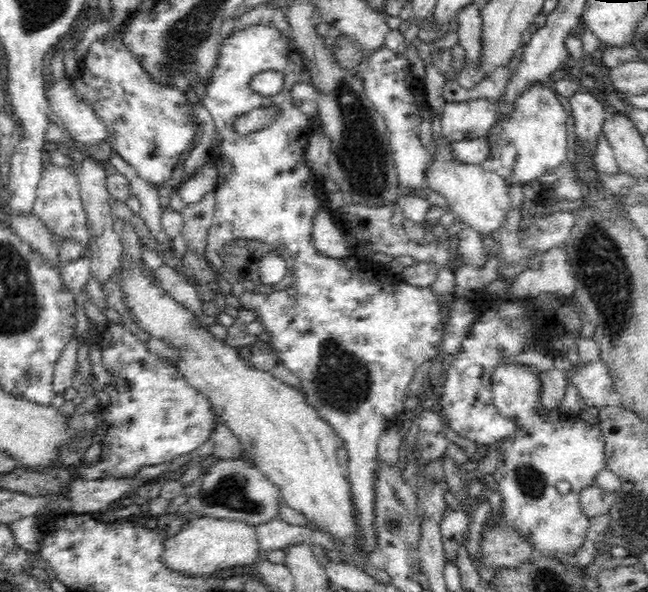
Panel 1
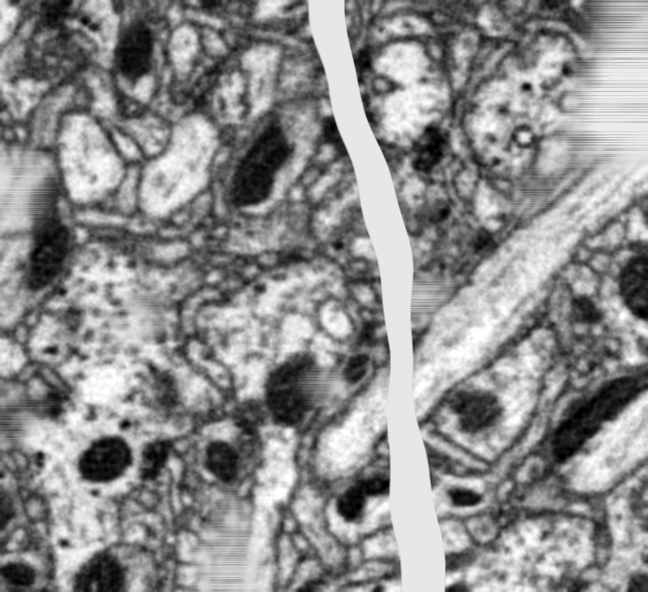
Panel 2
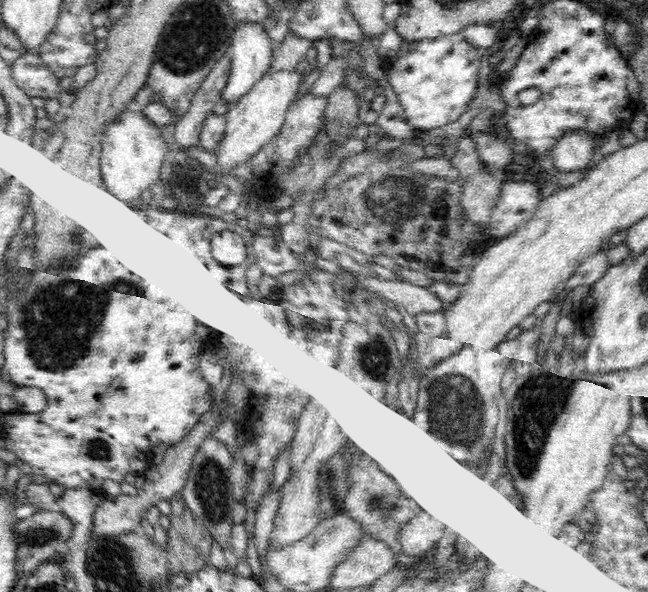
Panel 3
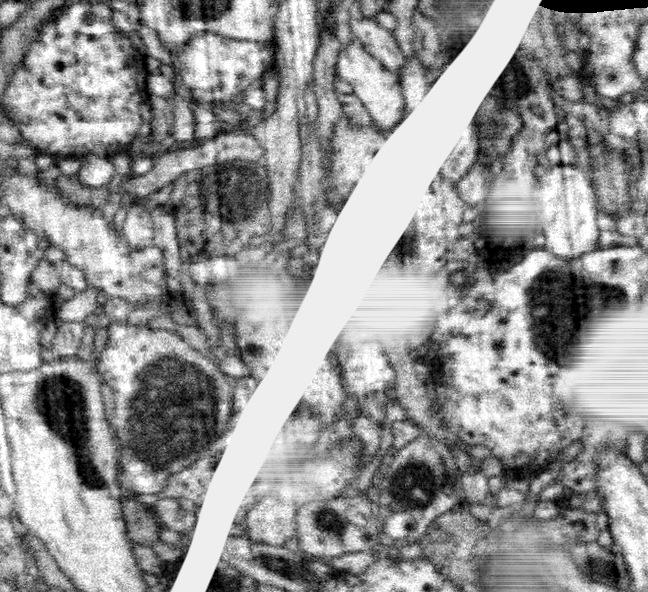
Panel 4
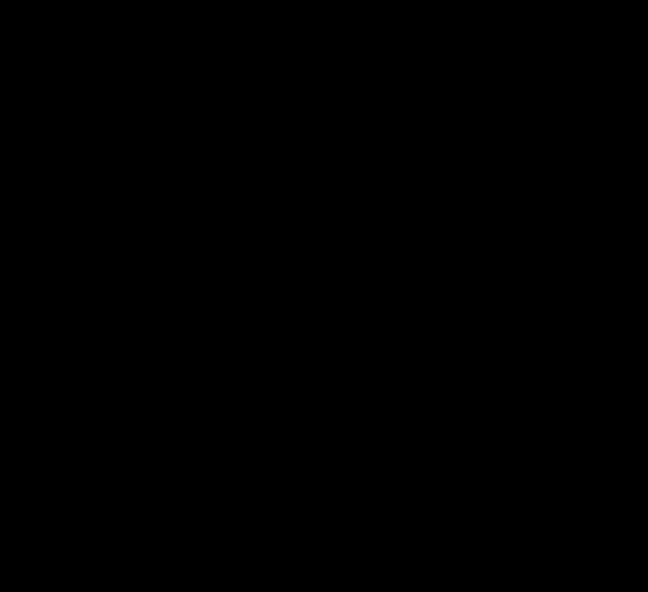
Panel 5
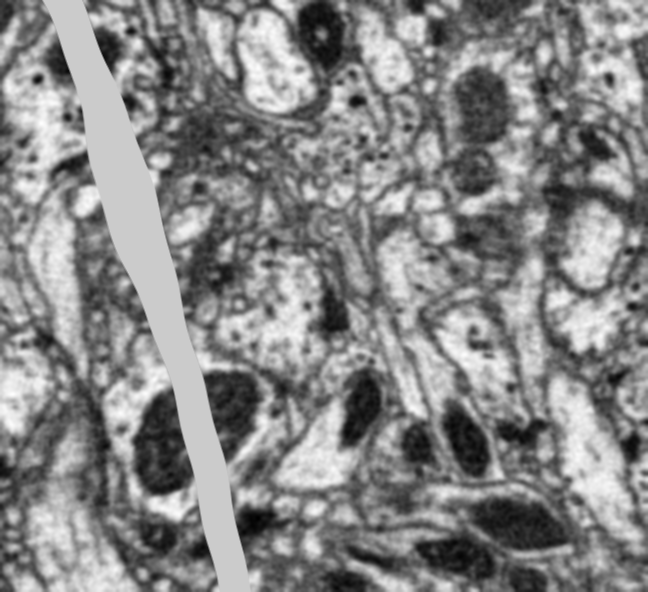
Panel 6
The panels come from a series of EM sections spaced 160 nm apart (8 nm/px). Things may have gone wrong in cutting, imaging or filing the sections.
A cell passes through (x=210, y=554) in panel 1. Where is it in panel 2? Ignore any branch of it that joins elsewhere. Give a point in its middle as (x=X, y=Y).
(x=450, y=537)

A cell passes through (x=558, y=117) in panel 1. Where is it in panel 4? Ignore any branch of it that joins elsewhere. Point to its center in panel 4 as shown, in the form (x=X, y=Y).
(x=566, y=208)

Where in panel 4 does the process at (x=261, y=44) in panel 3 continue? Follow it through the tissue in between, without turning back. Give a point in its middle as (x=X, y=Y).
(x=456, y=161)

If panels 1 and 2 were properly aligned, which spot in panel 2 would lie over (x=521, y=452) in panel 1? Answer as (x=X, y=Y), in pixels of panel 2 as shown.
(x=106, y=448)

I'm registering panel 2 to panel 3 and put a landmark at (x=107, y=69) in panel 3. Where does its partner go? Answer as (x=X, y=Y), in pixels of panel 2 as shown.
(x=58, y=95)

